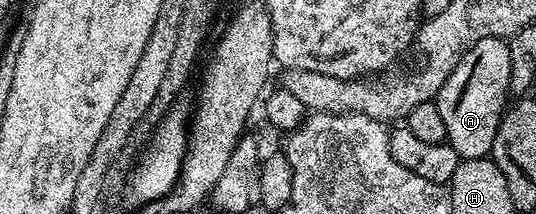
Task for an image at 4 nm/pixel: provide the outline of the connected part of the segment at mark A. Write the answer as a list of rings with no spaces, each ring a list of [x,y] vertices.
[[[483,38],[475,42],[443,82],[435,103],[447,126],[446,141],[462,160],[483,160],[492,153],[495,134],[507,108],[505,96],[510,95],[510,82],[511,50],[508,43],[499,38]]]

